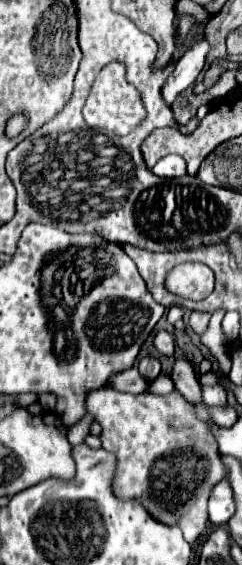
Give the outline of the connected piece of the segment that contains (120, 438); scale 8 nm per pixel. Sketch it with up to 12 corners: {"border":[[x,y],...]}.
{"border":[[96,389],[112,489],[194,543],[222,477],[178,391]]}

